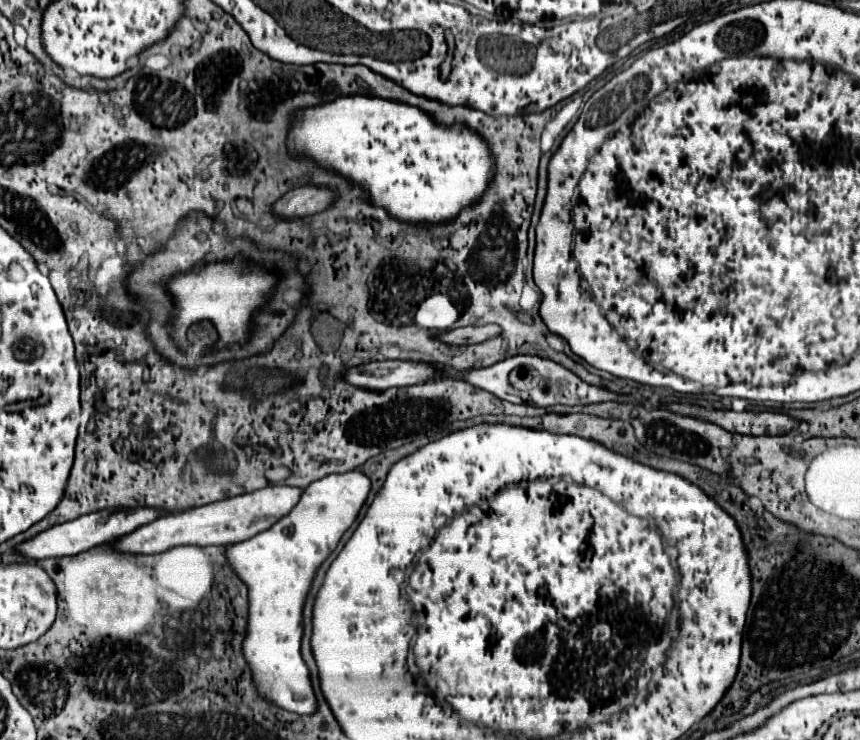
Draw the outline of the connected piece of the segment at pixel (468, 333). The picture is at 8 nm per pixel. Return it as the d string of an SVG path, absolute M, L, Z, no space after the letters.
M484 325L484 327L458 327L458 329L450 329L444 331L440 335L436 335L434 339L446 345L472 345L472 343L482 343L486 339L490 339L492 335L500 333L500 327L496 325Z

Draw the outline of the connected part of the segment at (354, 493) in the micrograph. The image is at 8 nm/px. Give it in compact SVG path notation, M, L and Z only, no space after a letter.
M362 471L328 475L310 483L294 509L270 529L248 541L228 545L224 557L240 581L248 587L248 627L244 659L252 671L256 693L270 705L308 715L316 711L308 669L300 657L302 607L318 565L330 555L344 531L354 523L370 491L370 479Z

